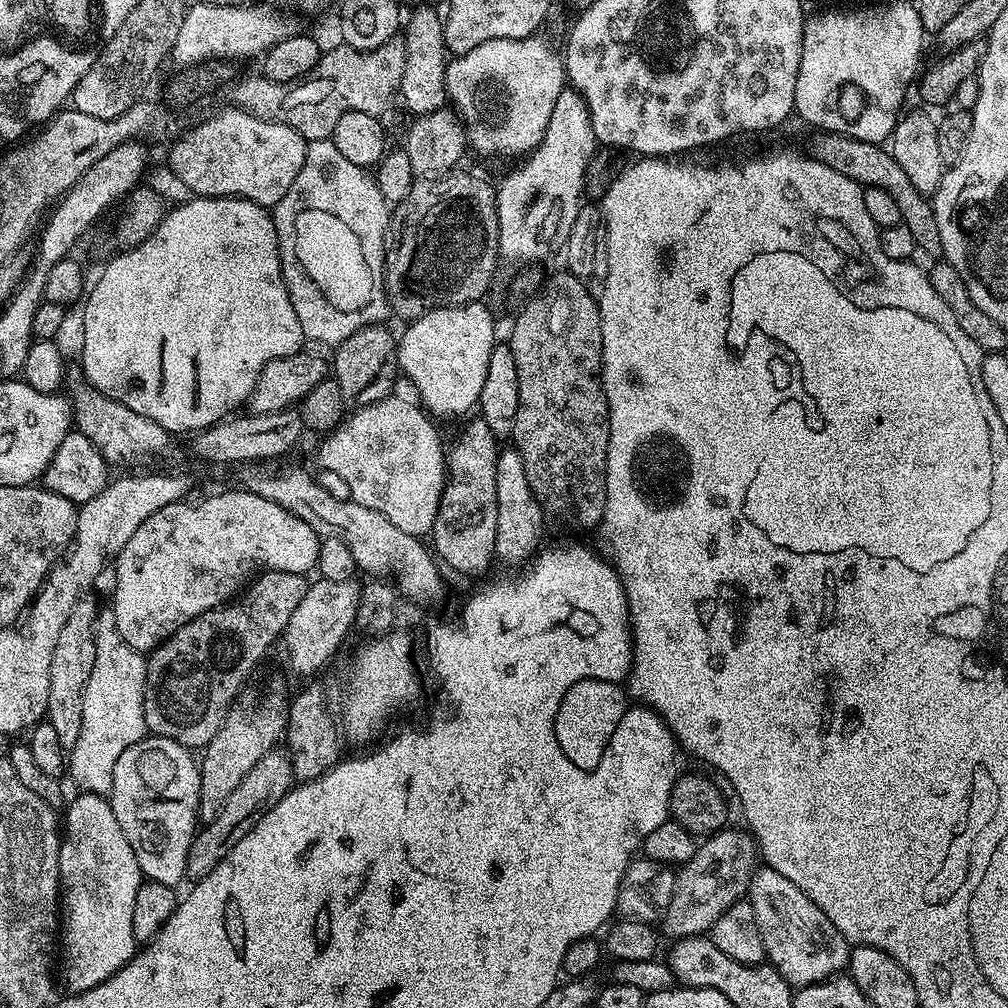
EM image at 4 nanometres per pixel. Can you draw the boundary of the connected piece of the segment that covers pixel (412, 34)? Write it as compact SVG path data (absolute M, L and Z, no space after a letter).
M416 8L412 17L407 17L402 28L402 39L406 50L406 66L402 70L399 99L404 99L413 117L425 116L445 107L444 71L448 69L450 53L444 44L444 22L441 13L432 8Z

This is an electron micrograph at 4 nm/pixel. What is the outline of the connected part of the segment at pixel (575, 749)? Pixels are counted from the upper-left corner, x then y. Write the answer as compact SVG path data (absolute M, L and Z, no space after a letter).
M583 679L566 690L558 713L555 714L555 738L562 754L580 770L592 772L602 760L606 746L613 738L628 709L627 691L617 681L604 679Z

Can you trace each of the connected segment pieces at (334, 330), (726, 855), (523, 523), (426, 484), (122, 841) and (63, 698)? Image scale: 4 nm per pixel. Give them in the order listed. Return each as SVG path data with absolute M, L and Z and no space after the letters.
M332 139L313 140L308 144L306 158L302 162L302 170L298 170L298 178L294 178L294 186L290 186L290 190L286 190L284 197L276 203L271 217L276 224L276 241L280 247L280 269L288 287L290 302L294 306L294 314L298 314L298 322L302 326L305 341L313 340L316 344L335 346L342 343L343 340L352 339L354 330L389 319L388 294L384 287L384 241L388 238L390 205L387 200L382 198L382 190L378 190L375 175L369 169L354 166L354 162L347 160L338 151L338 146L334 146Z
M725 826L707 837L697 847L694 858L676 872L676 889L662 917L666 935L679 938L711 933L714 922L718 922L734 902L747 897L748 884L758 867L758 845L751 832L732 827Z
M515 446L501 447L496 454L496 489L498 490L498 534L496 535L496 554L508 564L520 564L531 561L534 553L541 547L540 539L544 536L546 513L541 508L530 482L526 482L526 466L522 466L522 454Z
M389 394L373 404L357 407L351 414L345 415L337 428L321 439L324 441L316 456L326 471L333 472L348 487L347 495L351 499L378 510L378 514L386 514L386 518L390 518L398 530L406 530L406 534L424 538L431 533L444 493L446 448L440 445L437 421L415 399L412 400Z
M80 792L67 805L68 813L62 816L62 839L60 842L60 857L58 866L60 867L60 903L62 905L62 936L64 932L64 984L68 987L69 993L85 992L110 978L122 966L126 966L132 961L133 956L138 951L138 945L132 933L132 923L134 922L134 898L138 898L138 890L142 883L138 858L134 858L134 850L130 850L130 842L126 842L126 834L122 834L122 826L118 826L118 818L114 818L114 810L111 803L105 797L95 796L92 792Z
M91 598L79 600L74 610L70 610L70 618L66 618L66 626L62 626L62 634L58 634L58 642L54 642L50 658L46 722L54 726L58 742L62 742L65 750L72 749L74 742L78 742L78 734L82 734L82 698L86 694L86 682L90 682L90 670L94 670L97 611L98 604Z

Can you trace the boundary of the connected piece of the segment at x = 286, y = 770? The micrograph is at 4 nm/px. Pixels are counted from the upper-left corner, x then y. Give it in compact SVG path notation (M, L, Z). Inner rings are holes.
M280 746L262 754L262 758L258 758L250 774L246 774L246 778L242 778L242 782L238 782L236 789L231 792L230 798L226 798L226 806L220 811L218 818L214 818L214 822L203 825L192 837L192 845L186 858L185 877L192 882L206 878L206 874L210 874L210 870L214 870L214 866L218 866L218 862L222 862L222 858L226 858L226 854L230 854L230 850L234 850L234 846L238 846L238 842L242 842L242 838L250 834L253 826L293 786L291 755Z

